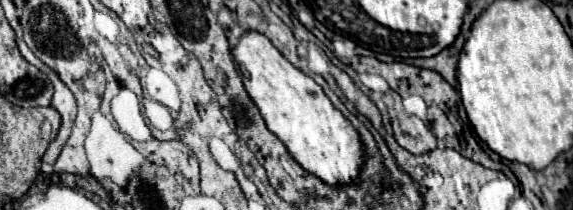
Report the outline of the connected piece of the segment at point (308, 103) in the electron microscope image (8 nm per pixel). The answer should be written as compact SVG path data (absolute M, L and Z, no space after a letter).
M245 30L239 42L231 46L231 56L243 86L259 108L267 128L279 140L283 140L291 156L307 172L331 186L353 182L363 164L363 146L359 142L359 134L351 122L333 108L315 80L285 60L271 40L257 30Z

